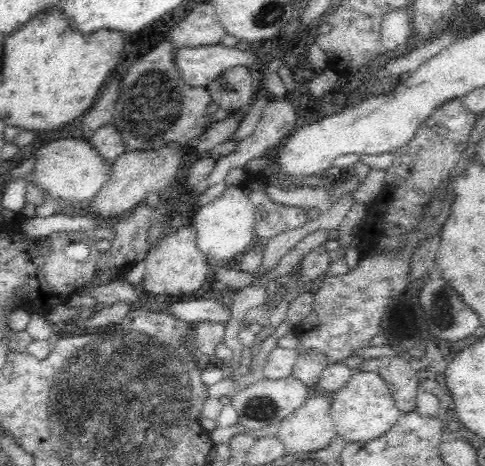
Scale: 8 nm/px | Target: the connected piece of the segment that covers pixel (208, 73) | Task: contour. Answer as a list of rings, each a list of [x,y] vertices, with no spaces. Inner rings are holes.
[[[222,43],[177,48],[175,64],[187,86],[206,87],[230,67],[250,68],[256,62],[256,54],[250,50],[226,48]]]

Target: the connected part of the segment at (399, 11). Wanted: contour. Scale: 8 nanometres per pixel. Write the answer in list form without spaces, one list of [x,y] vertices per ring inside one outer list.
[[[394,8],[382,16],[381,42],[386,48],[386,54],[398,55],[407,50],[411,42],[409,28],[410,19],[403,8]]]

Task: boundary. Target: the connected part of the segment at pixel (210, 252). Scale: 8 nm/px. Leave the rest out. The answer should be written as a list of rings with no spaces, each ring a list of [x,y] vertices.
[[[228,185],[222,197],[216,198],[197,208],[191,219],[191,224],[196,231],[197,247],[207,257],[215,258],[226,264],[247,253],[250,242],[254,238],[255,210],[248,197],[240,186]]]

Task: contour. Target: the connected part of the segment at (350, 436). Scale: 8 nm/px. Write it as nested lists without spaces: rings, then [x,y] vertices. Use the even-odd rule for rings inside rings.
[[[354,372],[350,380],[331,395],[331,417],[336,427],[336,434],[347,443],[361,443],[378,438],[388,432],[402,414],[395,405],[388,385],[376,372]]]

